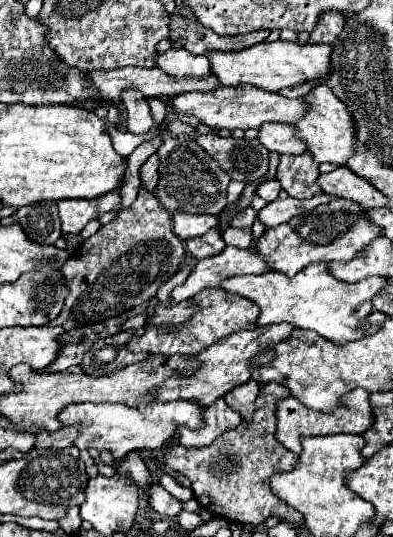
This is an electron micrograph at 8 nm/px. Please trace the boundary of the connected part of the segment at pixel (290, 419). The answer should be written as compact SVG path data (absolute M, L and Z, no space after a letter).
M358 388L356 392L346 394L340 400L338 410L334 412L320 412L320 410L310 410L296 398L288 396L278 400L276 404L276 440L292 450L294 454L300 454L300 438L302 436L324 436L324 434L338 434L338 432L352 432L352 434L362 434L364 430L370 428L374 422L374 414L368 402L368 392L364 388Z

